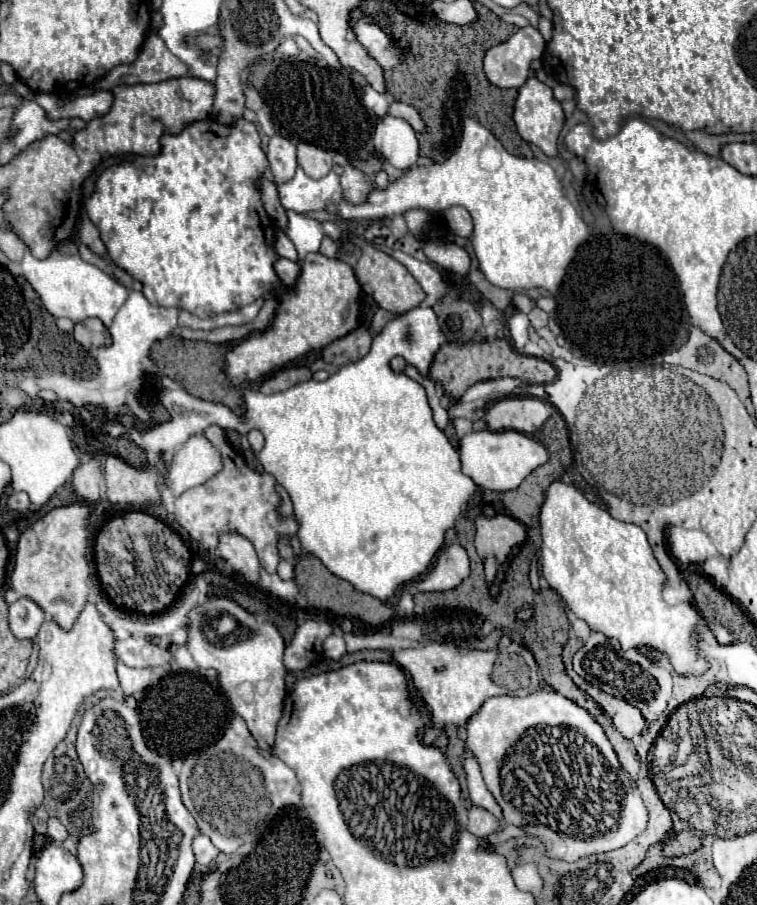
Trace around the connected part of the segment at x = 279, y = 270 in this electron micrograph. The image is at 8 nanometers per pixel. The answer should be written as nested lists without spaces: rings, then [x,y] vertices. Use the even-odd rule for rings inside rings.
[[[277,258],[273,264],[273,270],[285,286],[293,286],[293,278],[297,278],[297,274],[299,274],[297,262],[287,260],[287,258]]]

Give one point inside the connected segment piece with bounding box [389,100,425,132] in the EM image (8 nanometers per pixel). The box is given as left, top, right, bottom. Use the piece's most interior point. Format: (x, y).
(398, 109)

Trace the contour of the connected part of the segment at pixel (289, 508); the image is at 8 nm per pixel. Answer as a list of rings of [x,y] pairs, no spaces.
[[[280,485],[276,486],[276,490],[279,493],[279,495],[281,496],[281,504],[279,506],[279,512],[283,516],[291,516],[293,514],[293,504],[291,502],[291,499],[288,493]]]

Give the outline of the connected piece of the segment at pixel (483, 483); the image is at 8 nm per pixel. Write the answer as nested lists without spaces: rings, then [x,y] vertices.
[[[507,430],[507,432],[469,432],[459,440],[459,454],[461,454],[461,468],[477,486],[507,492],[515,490],[535,468],[547,462],[547,450],[537,442],[537,438],[529,438],[527,434]]]

